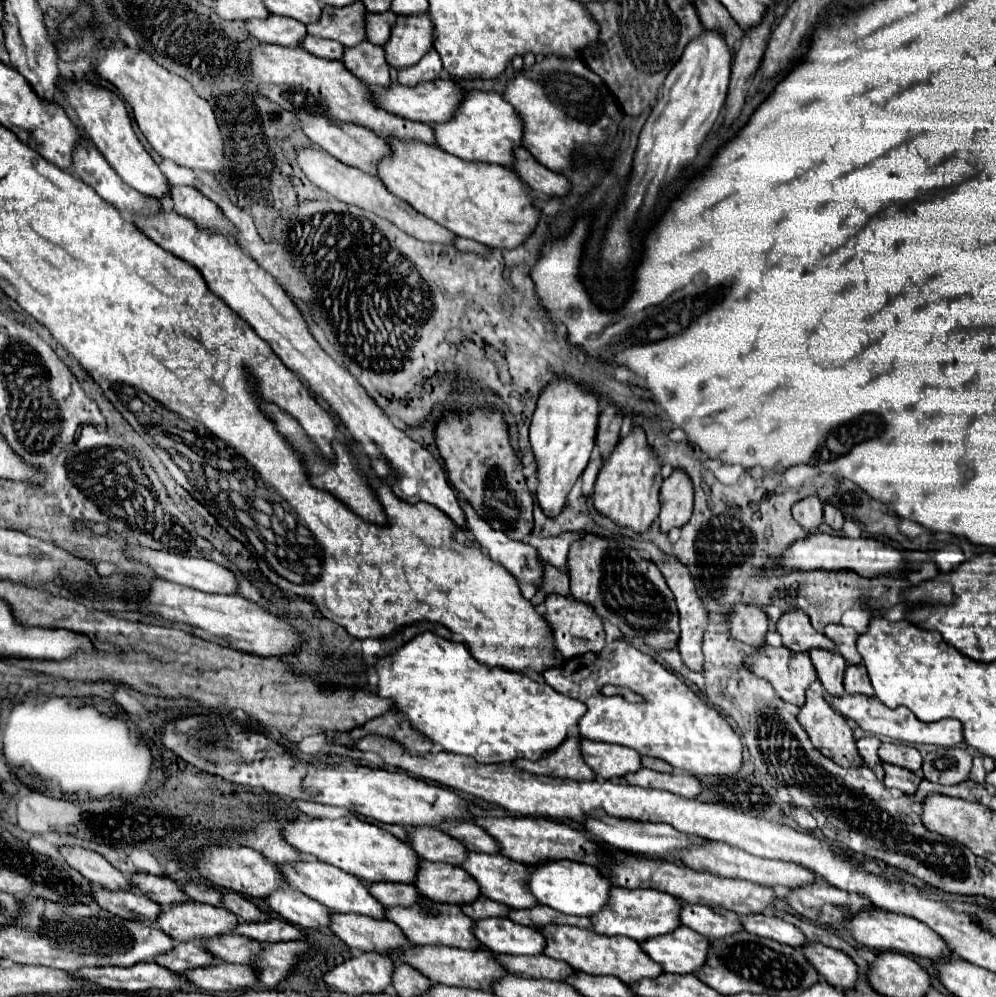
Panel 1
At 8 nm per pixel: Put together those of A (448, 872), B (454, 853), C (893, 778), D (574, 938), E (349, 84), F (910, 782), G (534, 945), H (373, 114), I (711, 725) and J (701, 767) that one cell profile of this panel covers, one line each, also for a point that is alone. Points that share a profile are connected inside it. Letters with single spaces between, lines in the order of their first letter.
A
B
C F
D
E H
G
I J

